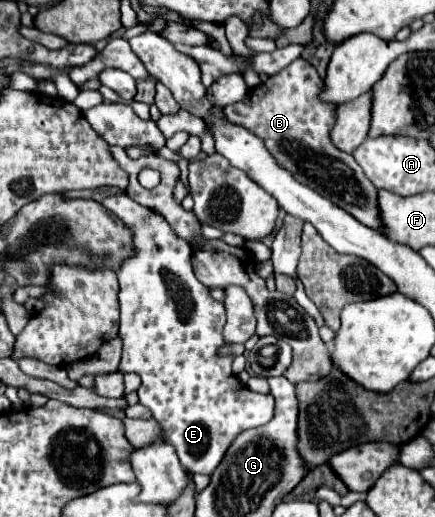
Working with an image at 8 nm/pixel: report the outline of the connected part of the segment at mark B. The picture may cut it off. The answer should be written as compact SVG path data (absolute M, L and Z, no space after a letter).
M305 59L293 61L289 67L281 69L265 83L249 89L245 101L227 105L223 109L231 123L237 123L265 141L269 153L277 163L289 169L297 181L319 191L335 205L351 213L363 225L379 231L381 213L377 213L377 187L365 177L363 169L349 155L339 151L329 137L335 125L337 105L319 99L323 89L323 79L317 75L315 67Z

